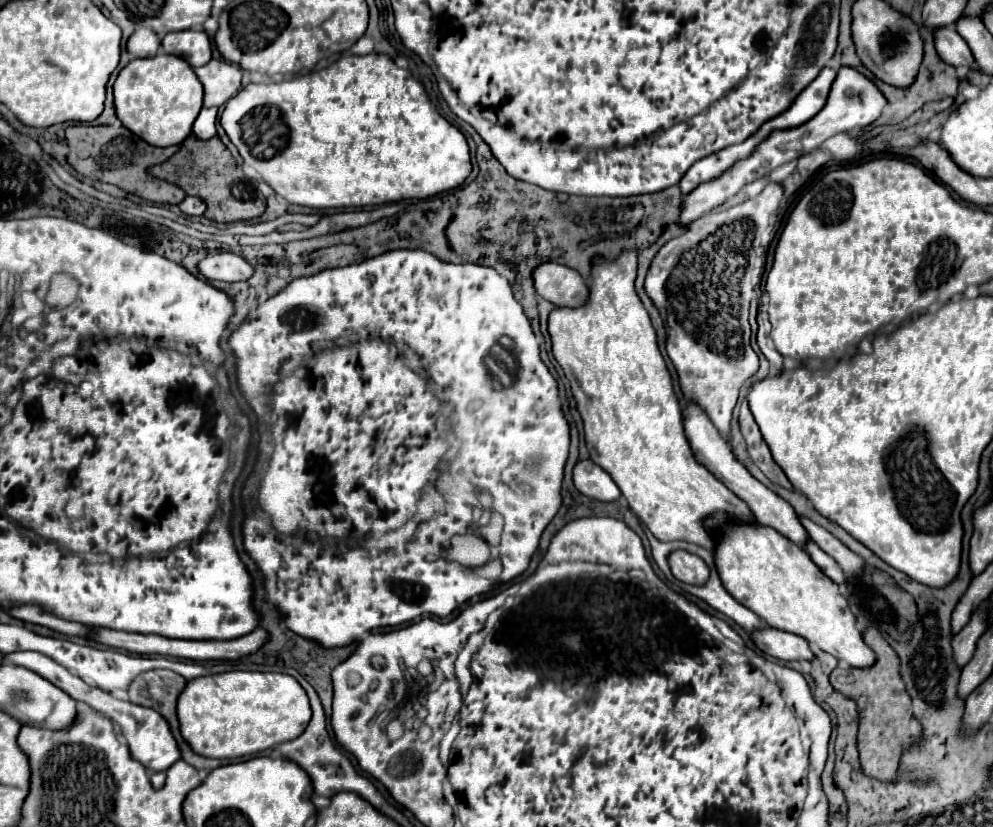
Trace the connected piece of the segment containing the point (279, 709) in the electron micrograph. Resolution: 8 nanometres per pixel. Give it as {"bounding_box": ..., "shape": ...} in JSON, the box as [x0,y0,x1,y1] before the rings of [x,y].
{"bounding_box":[178,672,310,756],"shape":[[[224,672],[194,678],[178,698],[184,740],[200,756],[246,756],[296,738],[310,722],[310,704],[302,686],[278,672]]]}

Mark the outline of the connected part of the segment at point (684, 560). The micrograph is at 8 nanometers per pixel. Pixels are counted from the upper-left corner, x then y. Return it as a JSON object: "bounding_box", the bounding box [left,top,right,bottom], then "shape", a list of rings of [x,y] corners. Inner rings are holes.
{"bounding_box":[670,550,710,586],"shape":[[[676,550],[670,554],[670,568],[672,568],[672,574],[680,580],[680,582],[686,582],[686,584],[692,584],[692,586],[698,586],[702,582],[708,582],[708,574],[710,574],[710,568],[706,566],[706,562],[690,552],[684,552],[684,550]]]}

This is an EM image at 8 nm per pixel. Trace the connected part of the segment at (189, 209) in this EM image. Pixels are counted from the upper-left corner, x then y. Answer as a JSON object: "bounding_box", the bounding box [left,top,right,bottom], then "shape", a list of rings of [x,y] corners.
{"bounding_box":[178,196,206,216],"shape":[[[186,196],[184,202],[178,204],[178,208],[180,208],[182,214],[186,214],[186,216],[202,216],[204,210],[206,210],[204,202],[202,202],[200,198],[194,198],[194,196]]]}

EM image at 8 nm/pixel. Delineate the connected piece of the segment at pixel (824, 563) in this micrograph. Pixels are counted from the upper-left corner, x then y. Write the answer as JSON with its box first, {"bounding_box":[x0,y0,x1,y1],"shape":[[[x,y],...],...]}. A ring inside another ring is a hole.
{"bounding_box":[806,540,846,584],"shape":[[[812,540],[806,544],[806,552],[810,554],[810,558],[816,562],[816,566],[830,578],[830,580],[834,580],[836,584],[844,584],[844,578],[846,578],[846,574],[840,570],[840,566],[828,556],[828,554],[824,554]]]}

